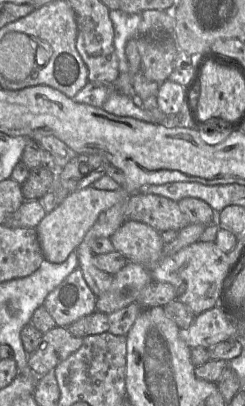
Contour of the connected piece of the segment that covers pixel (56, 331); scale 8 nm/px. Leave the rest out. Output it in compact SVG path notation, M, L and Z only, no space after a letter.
M55 326L43 333L42 343L32 354L28 354L28 366L36 376L43 376L76 352L83 338L73 336L67 328Z

